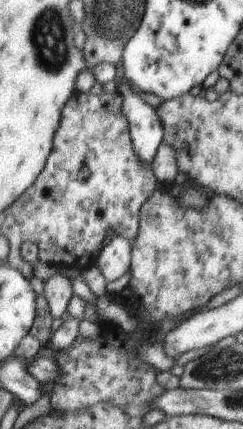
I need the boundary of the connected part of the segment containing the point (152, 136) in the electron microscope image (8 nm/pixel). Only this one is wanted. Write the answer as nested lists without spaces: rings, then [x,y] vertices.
[[[116,84],[117,92],[123,97],[121,111],[129,122],[133,151],[141,163],[152,163],[165,135],[163,123],[156,109],[131,91],[132,85]]]

